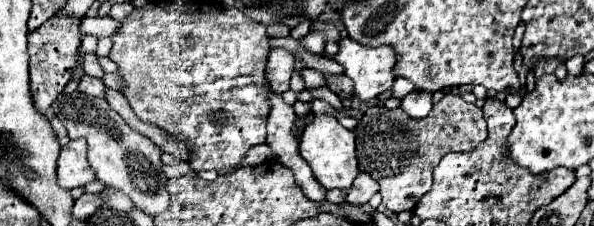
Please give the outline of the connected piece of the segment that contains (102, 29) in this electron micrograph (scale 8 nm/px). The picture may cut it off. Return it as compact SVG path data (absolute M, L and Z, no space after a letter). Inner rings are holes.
M104 16L104 18L84 18L82 20L82 34L94 34L94 36L114 36L120 22Z

